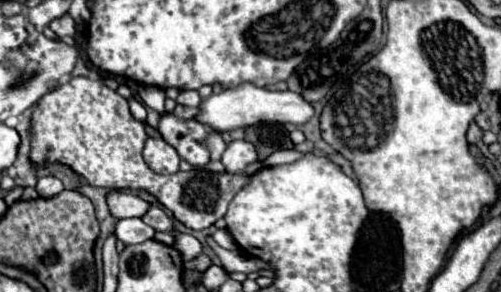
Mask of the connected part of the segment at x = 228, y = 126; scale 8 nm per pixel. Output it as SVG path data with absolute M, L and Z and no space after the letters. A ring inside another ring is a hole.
M243 83L239 87L221 89L217 93L211 93L207 99L199 103L199 113L193 117L195 121L209 125L213 131L225 133L235 131L243 127L251 127L257 123L293 123L303 125L313 117L313 107L301 99L301 95L293 91L271 91L257 87L253 83Z

